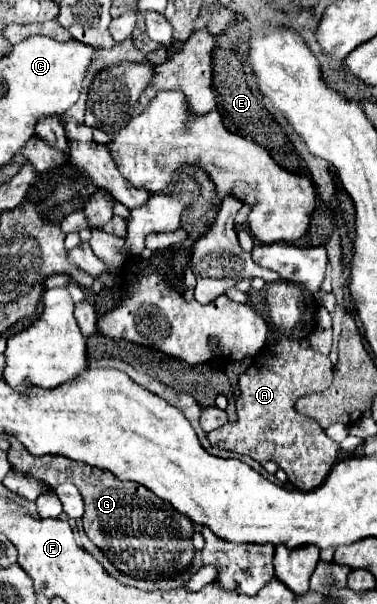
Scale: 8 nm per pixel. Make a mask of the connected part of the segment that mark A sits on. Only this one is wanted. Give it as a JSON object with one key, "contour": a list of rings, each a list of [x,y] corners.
{"contour":[[[278,281],[278,283],[270,283],[268,285],[268,289],[266,289],[266,301],[270,305],[270,317],[272,317],[274,325],[278,329],[282,329],[284,333],[282,333],[282,337],[280,337],[278,343],[268,345],[258,355],[258,365],[248,367],[248,371],[240,377],[240,397],[236,399],[238,421],[236,423],[226,423],[220,429],[212,431],[208,435],[208,441],[210,441],[212,447],[228,449],[228,451],[234,451],[238,455],[252,457],[254,461],[274,461],[280,469],[286,471],[288,481],[292,485],[296,485],[302,491],[310,491],[310,489],[316,489],[318,485],[322,485],[322,481],[326,481],[328,473],[332,471],[332,467],[334,467],[334,463],[338,459],[340,445],[336,441],[332,441],[316,421],[312,421],[306,415],[296,413],[296,409],[294,409],[294,403],[300,397],[304,397],[308,393],[326,391],[332,385],[332,363],[330,363],[330,359],[326,355],[314,351],[314,349],[300,349],[298,341],[288,339],[292,327],[300,319],[300,309],[298,309],[300,299],[302,299],[300,297],[300,285],[286,283],[286,281]]]}

